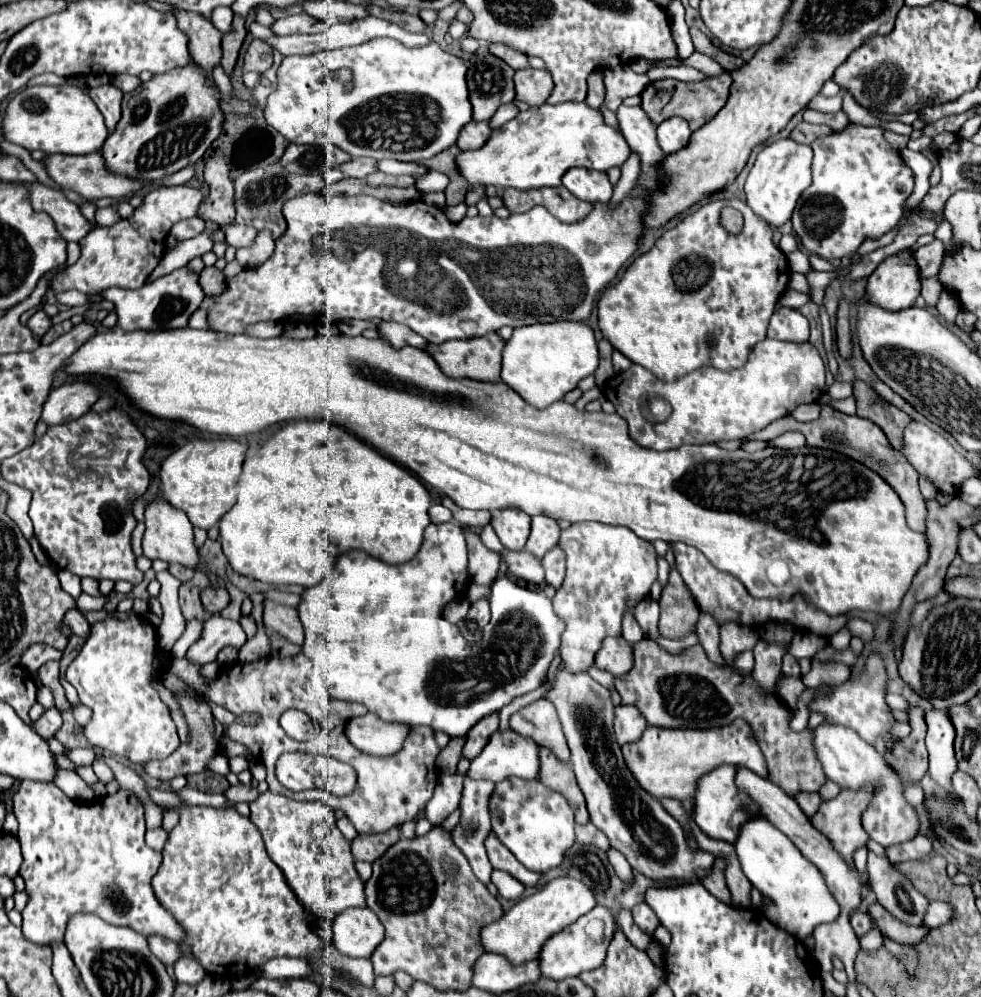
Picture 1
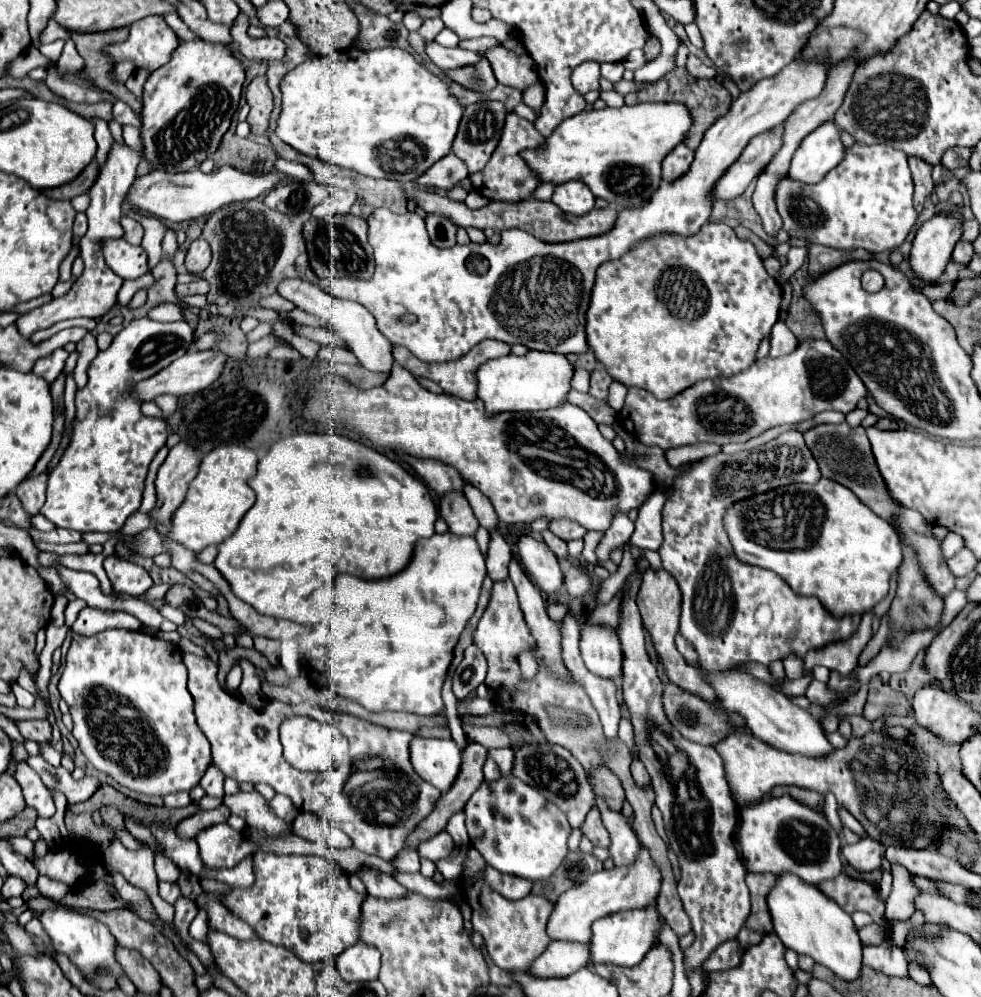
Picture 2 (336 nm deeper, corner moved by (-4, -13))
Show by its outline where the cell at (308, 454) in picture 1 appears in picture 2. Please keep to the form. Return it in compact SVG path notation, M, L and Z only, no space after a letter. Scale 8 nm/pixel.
M330 432L330 434L294 434L294 436L278 440L276 444L272 444L272 448L266 452L266 456L258 462L258 470L248 480L248 484L256 492L256 504L246 512L246 516L242 518L236 532L230 538L226 538L222 544L218 544L218 556L214 560L214 566L226 578L232 592L240 600L244 600L246 604L256 608L260 614L292 620L292 622L298 622L298 624L305 626L322 624L322 622L326 624L332 618L332 592L334 592L334 578L338 574L342 574L342 572L352 574L354 572L354 576L364 578L364 580L396 576L410 562L412 552L414 552L414 544L420 538L428 538L434 534L434 522L438 518L434 498L432 498L428 486L420 478L410 476L398 462L376 452L374 448L360 444L356 440L350 440L346 436L334 434L334 432Z

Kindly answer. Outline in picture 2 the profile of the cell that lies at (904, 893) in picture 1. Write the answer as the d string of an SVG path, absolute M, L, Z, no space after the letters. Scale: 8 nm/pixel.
M892 864L892 876L894 884L886 900L886 918L908 920L914 914L914 896L918 894L918 888L912 884L910 872L900 864Z

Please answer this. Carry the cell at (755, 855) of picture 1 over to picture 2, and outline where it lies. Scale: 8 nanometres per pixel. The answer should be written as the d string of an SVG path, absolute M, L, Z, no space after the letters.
M790 874L780 876L768 894L768 908L774 922L774 932L786 948L810 956L816 964L830 968L842 980L860 978L864 946L858 938L858 928L854 926L850 914L842 912L842 908L838 908L838 904L834 904L828 896L822 896L816 886L802 884L802 880Z

